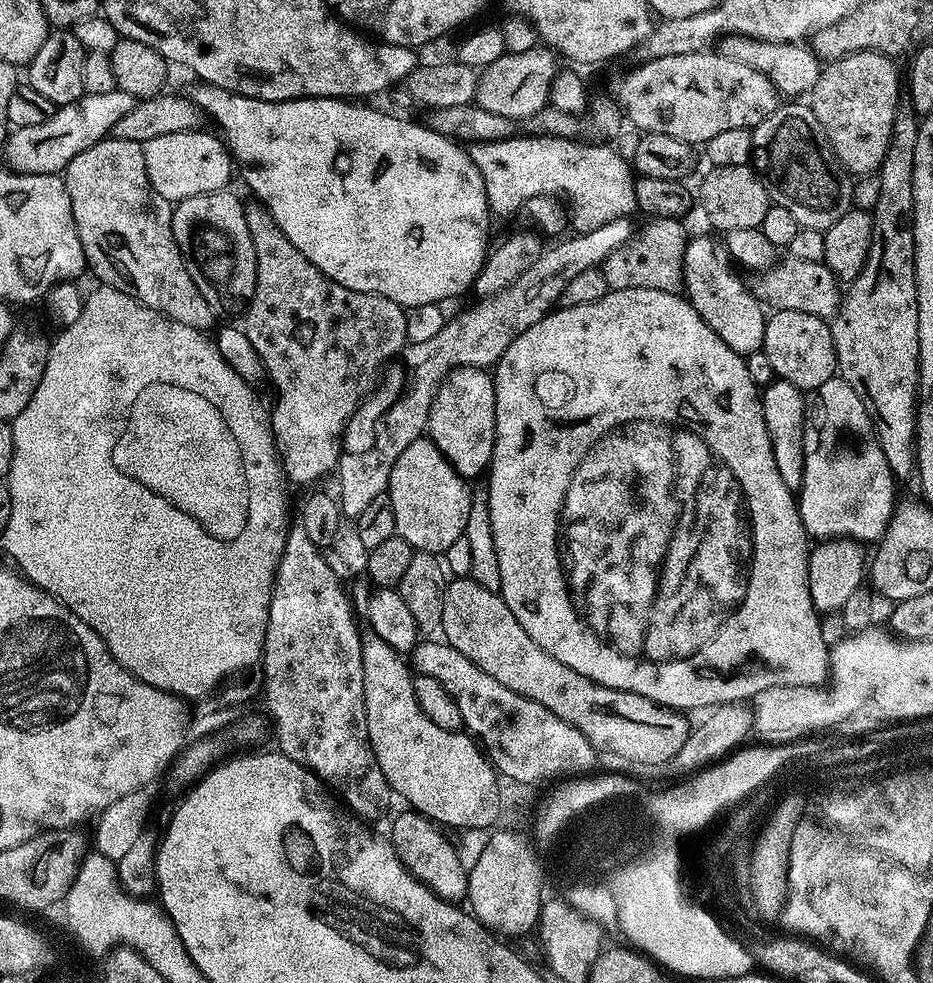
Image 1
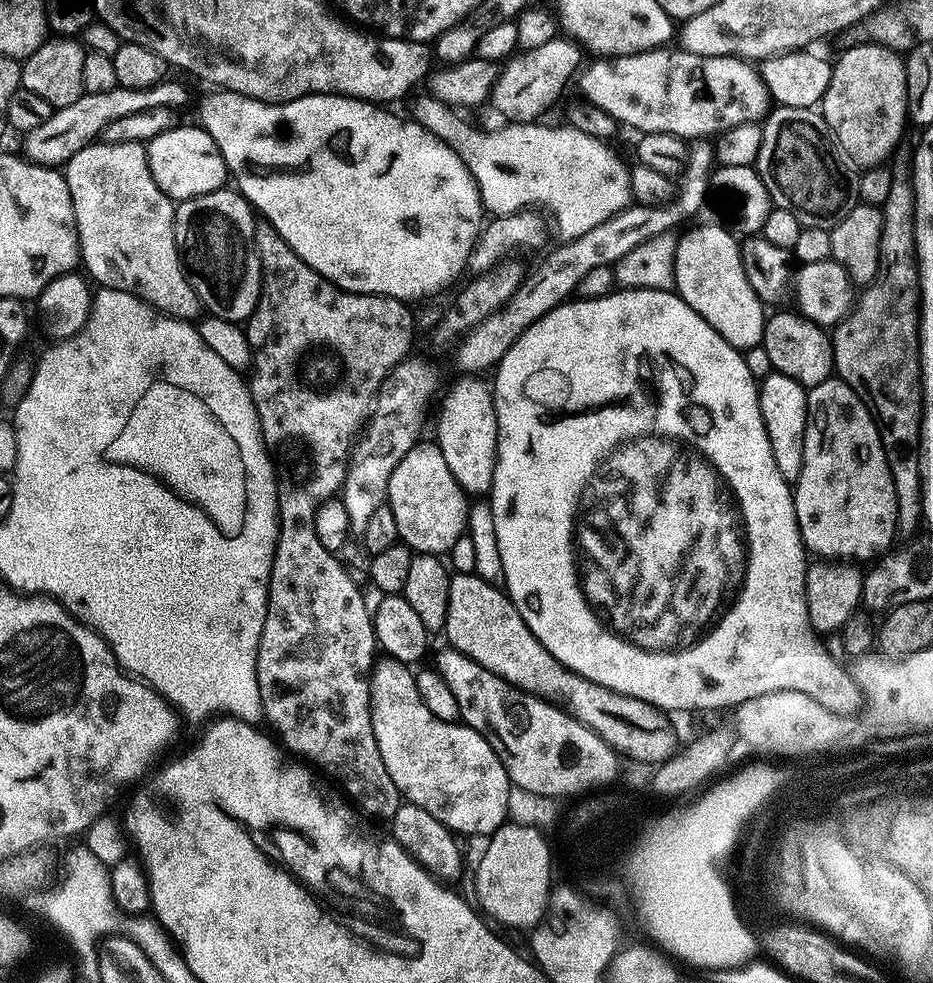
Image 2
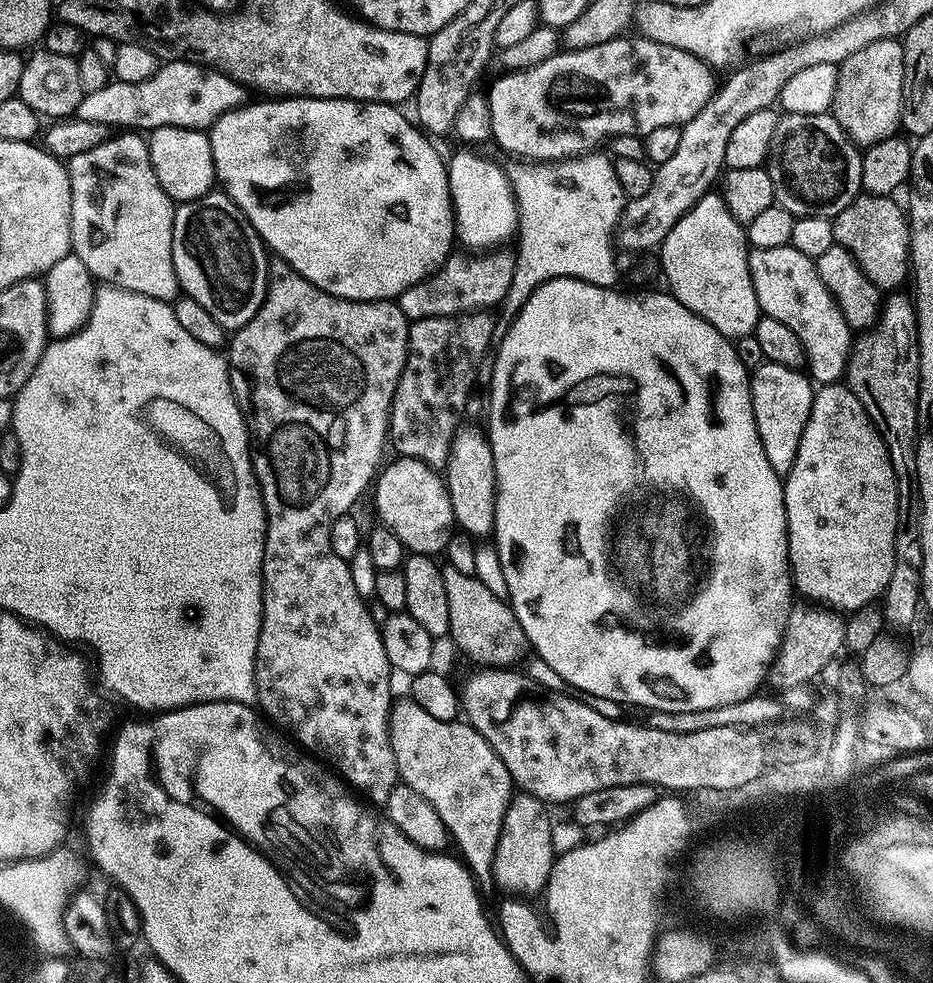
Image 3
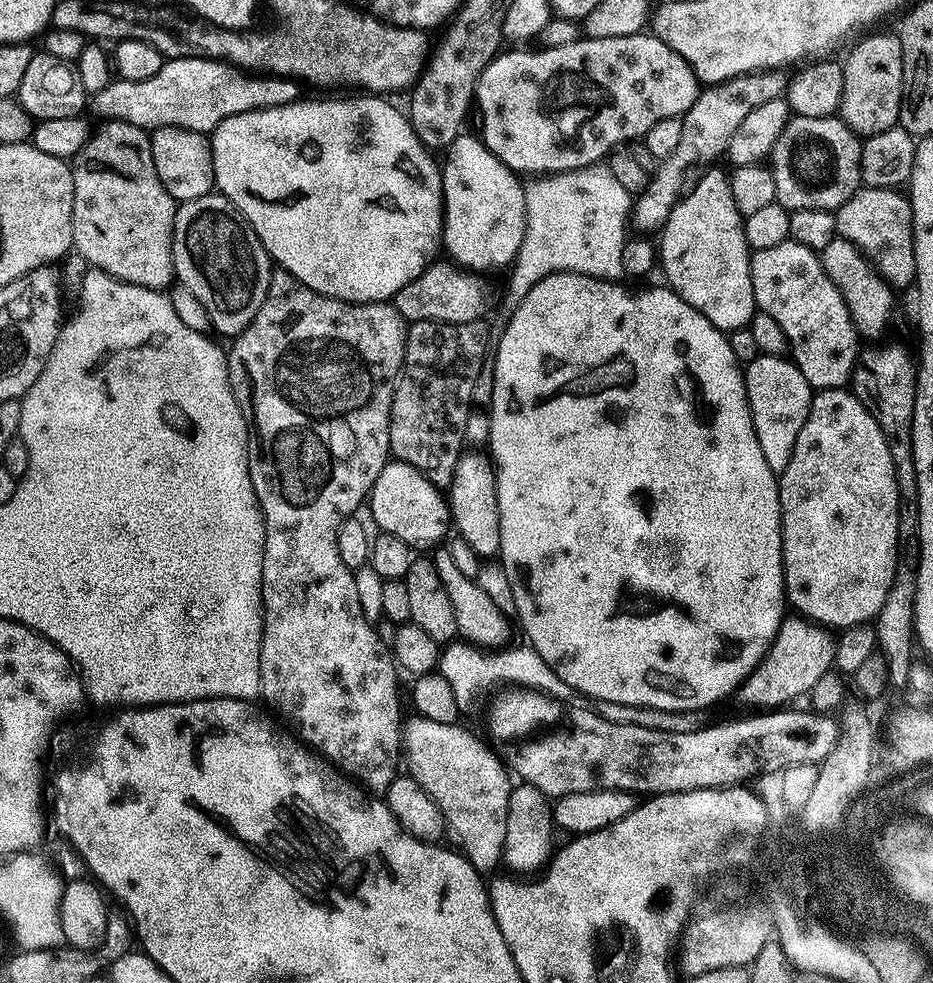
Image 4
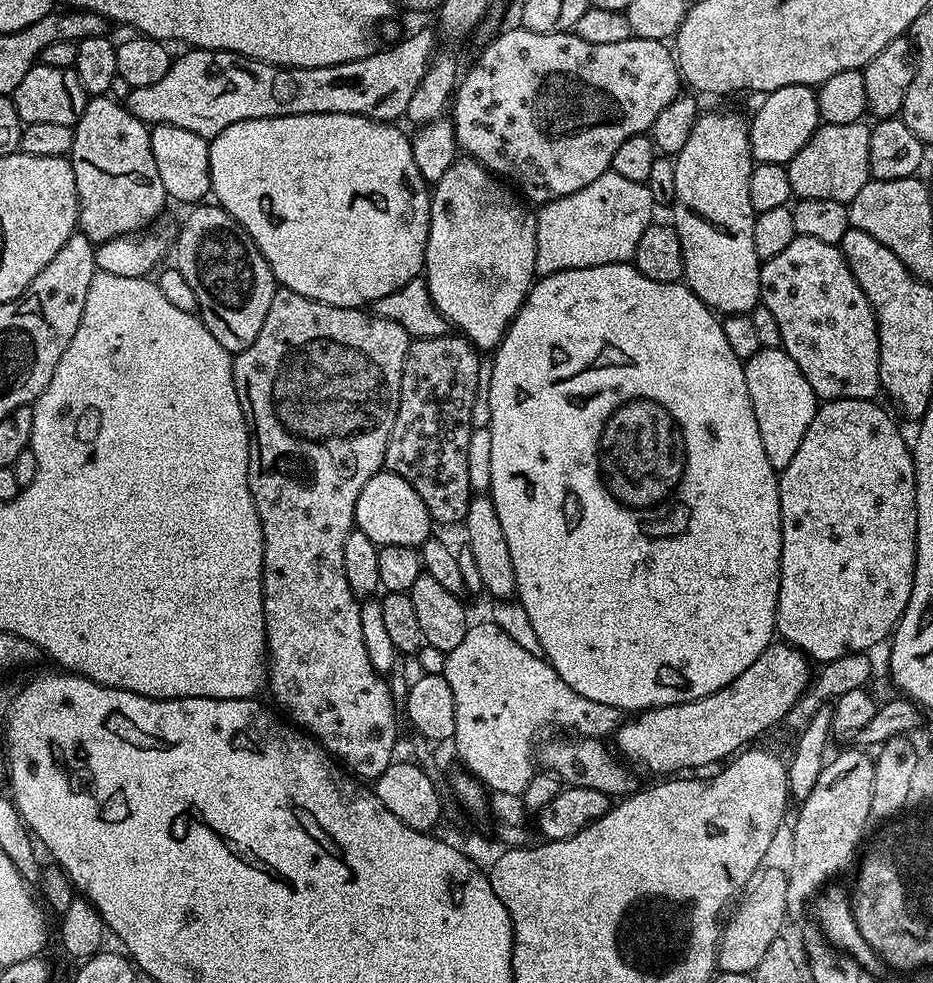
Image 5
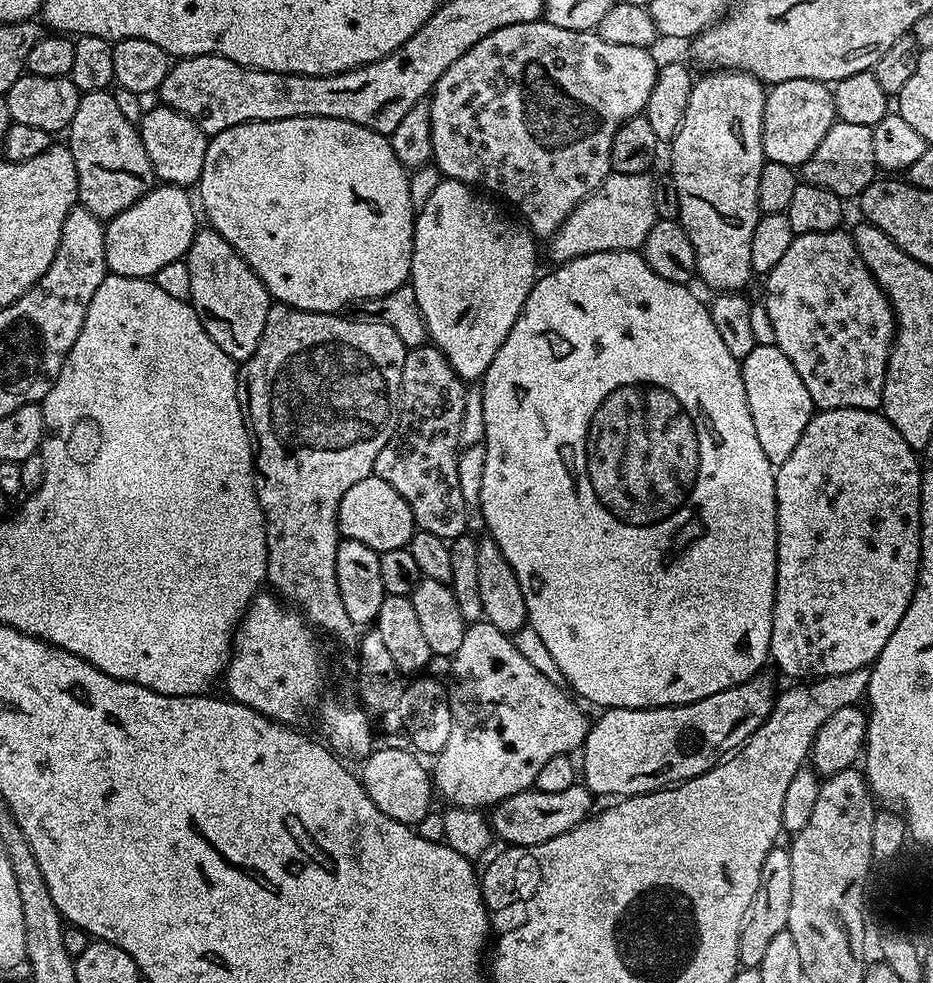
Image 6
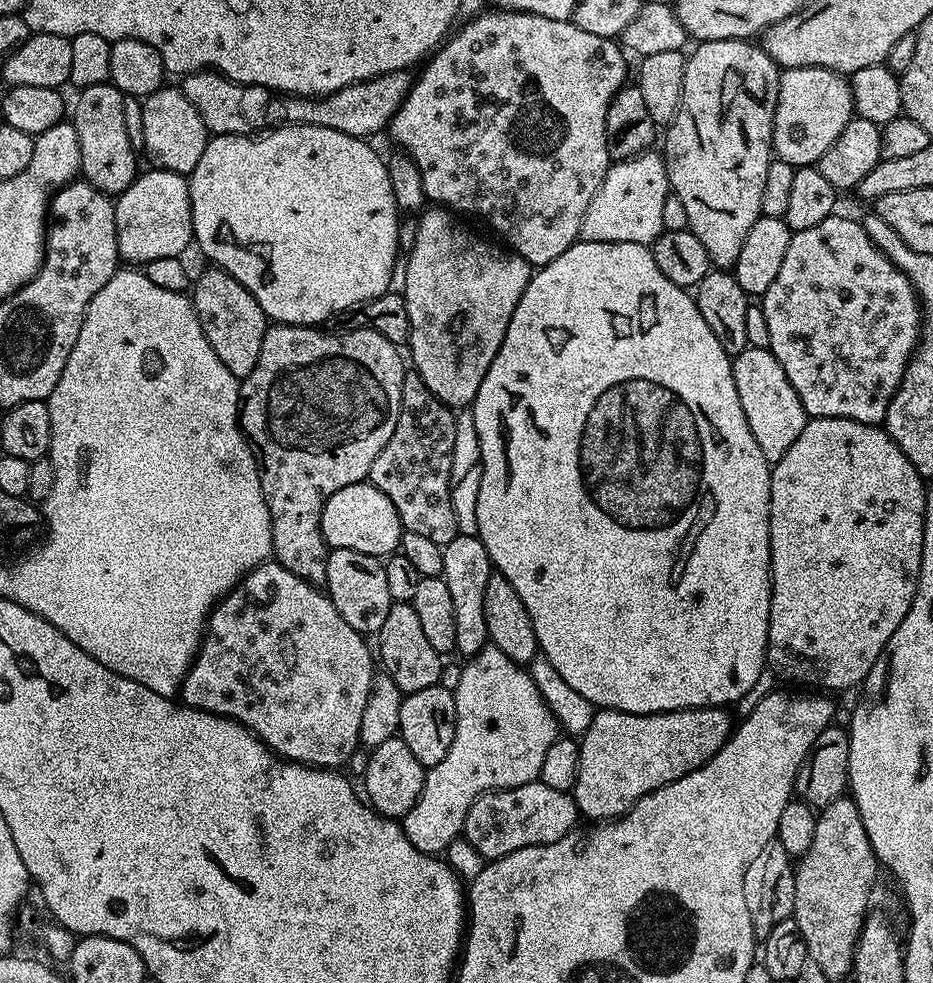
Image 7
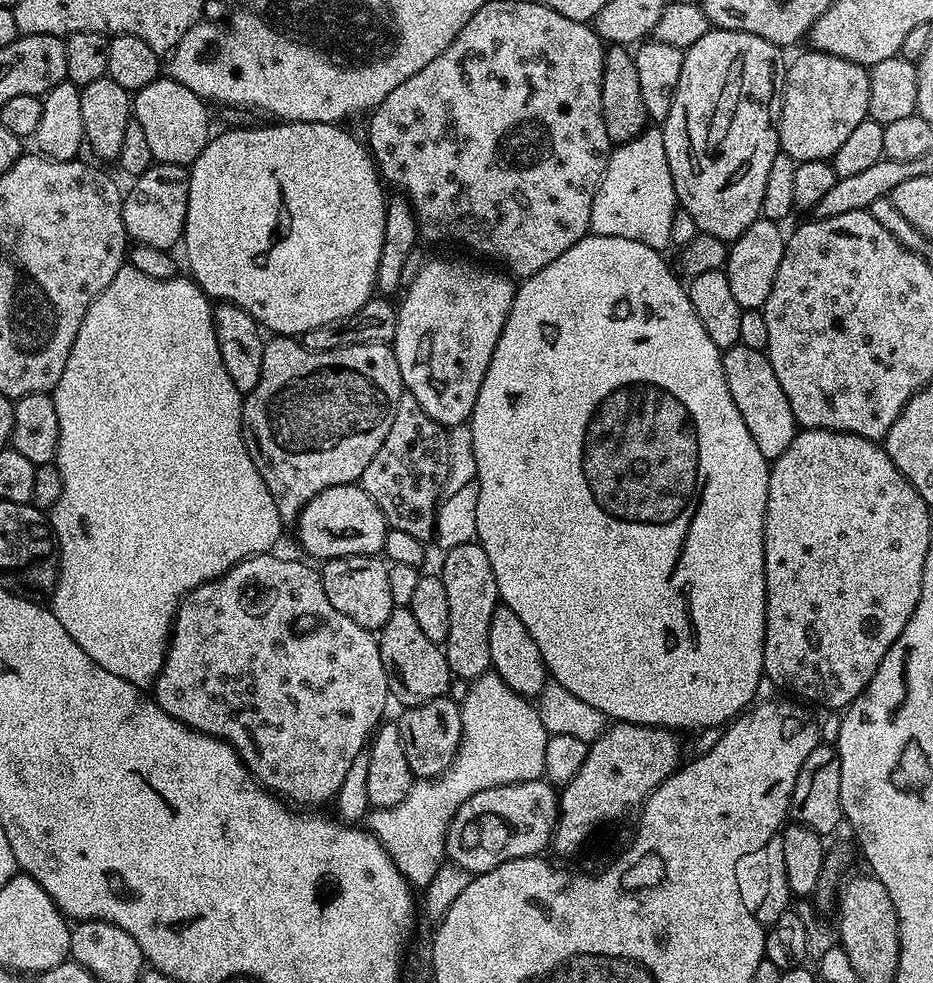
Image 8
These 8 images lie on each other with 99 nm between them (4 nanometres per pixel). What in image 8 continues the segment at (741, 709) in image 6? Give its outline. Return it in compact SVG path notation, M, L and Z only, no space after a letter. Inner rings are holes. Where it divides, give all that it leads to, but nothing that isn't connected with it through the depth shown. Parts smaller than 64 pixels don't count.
M616 722L605 727L604 735L592 741L586 754L586 762L582 762L582 772L569 784L563 785L559 793L560 815L552 837L551 851L557 857L564 852L572 852L572 848L576 848L580 840L584 840L584 832L588 832L588 828L592 828L592 824L596 824L596 820L601 820L601 817L636 812L648 799L648 793L654 785L663 782L681 763L680 744L676 741L676 736L675 731L649 728L647 724ZM600 772L612 773L603 776ZM616 772L628 772L621 784L620 776ZM632 772L649 772L652 781L636 780Z

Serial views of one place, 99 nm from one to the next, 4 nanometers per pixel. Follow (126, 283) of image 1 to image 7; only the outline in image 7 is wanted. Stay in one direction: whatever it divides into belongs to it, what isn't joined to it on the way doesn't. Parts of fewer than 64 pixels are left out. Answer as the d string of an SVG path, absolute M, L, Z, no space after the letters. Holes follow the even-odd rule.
M112 83L99 84L89 88L79 89L76 100L76 109L71 109L70 122L78 134L78 146L82 150L82 162L80 163L80 176L92 184L98 191L109 194L125 192L136 180L138 167L136 158L138 152L130 146L128 134L126 134L125 119L123 117L124 93L118 91Z

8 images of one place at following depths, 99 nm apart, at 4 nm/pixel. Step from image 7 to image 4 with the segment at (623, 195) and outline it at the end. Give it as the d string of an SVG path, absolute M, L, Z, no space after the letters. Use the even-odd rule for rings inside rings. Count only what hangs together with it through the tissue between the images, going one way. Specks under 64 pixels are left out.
M593 166L577 172L557 173L536 178L524 189L528 214L528 230L516 260L514 280L506 292L517 298L525 296L542 278L555 272L577 272L599 280L619 281L625 275L624 250L629 239L628 226L633 215L634 198L608 172L607 167Z

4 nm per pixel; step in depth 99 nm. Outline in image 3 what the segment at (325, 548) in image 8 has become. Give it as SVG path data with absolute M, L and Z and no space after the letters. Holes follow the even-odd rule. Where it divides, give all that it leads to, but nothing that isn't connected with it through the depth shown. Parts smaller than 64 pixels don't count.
M400 456L384 473L379 473L375 488L376 512L384 519L383 527L394 530L409 553L437 554L447 549L456 519L445 477L437 469L421 460Z

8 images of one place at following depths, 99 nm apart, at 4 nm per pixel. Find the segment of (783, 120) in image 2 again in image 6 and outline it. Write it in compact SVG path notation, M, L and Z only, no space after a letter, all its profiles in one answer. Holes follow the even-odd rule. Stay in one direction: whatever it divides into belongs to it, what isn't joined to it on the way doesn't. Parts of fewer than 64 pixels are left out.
M837 122L826 130L818 150L802 165L802 180L805 184L822 186L841 198L859 197L861 192L877 179L878 169L874 162L874 138L870 126L857 126L854 122Z

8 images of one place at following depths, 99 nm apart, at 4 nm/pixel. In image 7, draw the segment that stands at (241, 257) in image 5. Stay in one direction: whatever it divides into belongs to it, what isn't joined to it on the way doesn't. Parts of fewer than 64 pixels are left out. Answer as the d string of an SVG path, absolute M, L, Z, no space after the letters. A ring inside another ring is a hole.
M208 266L205 269L197 280L195 277L190 288L190 299L196 308L198 322L202 322L206 342L214 346L214 354L222 358L226 370L237 378L246 377L258 362L258 350L262 350L262 338L270 327L270 321L262 306L258 306L254 294L250 294L242 282L218 267Z

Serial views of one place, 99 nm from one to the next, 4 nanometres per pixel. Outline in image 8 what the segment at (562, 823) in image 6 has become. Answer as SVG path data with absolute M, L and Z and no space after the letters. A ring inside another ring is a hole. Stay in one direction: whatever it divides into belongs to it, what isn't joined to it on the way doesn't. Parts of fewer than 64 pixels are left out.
M543 778L487 788L458 806L446 834L447 859L462 870L479 874L514 858L539 856L552 843L559 815L557 789Z

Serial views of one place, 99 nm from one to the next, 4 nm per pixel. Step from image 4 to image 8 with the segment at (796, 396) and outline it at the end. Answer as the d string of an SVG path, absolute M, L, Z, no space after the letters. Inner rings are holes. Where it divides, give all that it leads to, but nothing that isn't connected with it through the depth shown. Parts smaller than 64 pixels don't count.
M739 343L732 348L723 349L724 373L726 386L730 386L730 398L734 398L734 406L738 406L738 414L742 414L742 422L746 422L746 430L750 430L750 438L762 450L768 461L786 454L786 446L794 442L798 425L794 418L794 410L790 410L790 402L786 402L786 394L774 375L774 366L770 366L767 355L758 350L750 350Z

